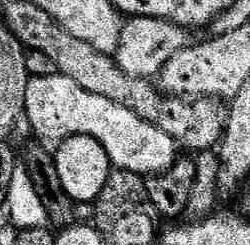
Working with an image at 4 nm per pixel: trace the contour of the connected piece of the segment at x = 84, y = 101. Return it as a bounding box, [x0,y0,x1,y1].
[24,73,179,175]

